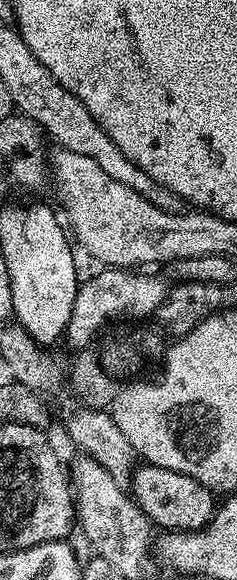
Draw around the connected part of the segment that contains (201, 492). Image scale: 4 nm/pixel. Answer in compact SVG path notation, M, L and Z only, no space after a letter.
M141 462L132 472L130 495L149 524L160 526L164 531L198 531L212 519L213 492L201 485L192 475L183 475L174 469L154 467Z

